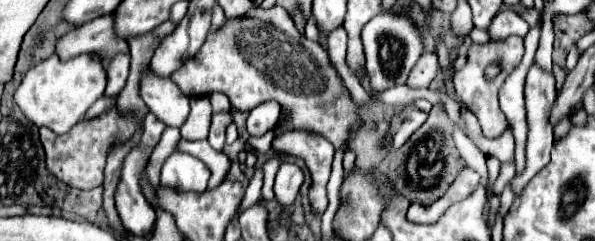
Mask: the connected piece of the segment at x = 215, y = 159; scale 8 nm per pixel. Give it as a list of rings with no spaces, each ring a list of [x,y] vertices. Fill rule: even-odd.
[[[208,153],[202,161],[204,161],[204,163],[208,165],[208,169],[212,171],[208,189],[218,187],[218,185],[224,181],[224,177],[226,177],[226,173],[228,173],[228,169],[230,169],[230,159],[228,159],[224,153]]]

